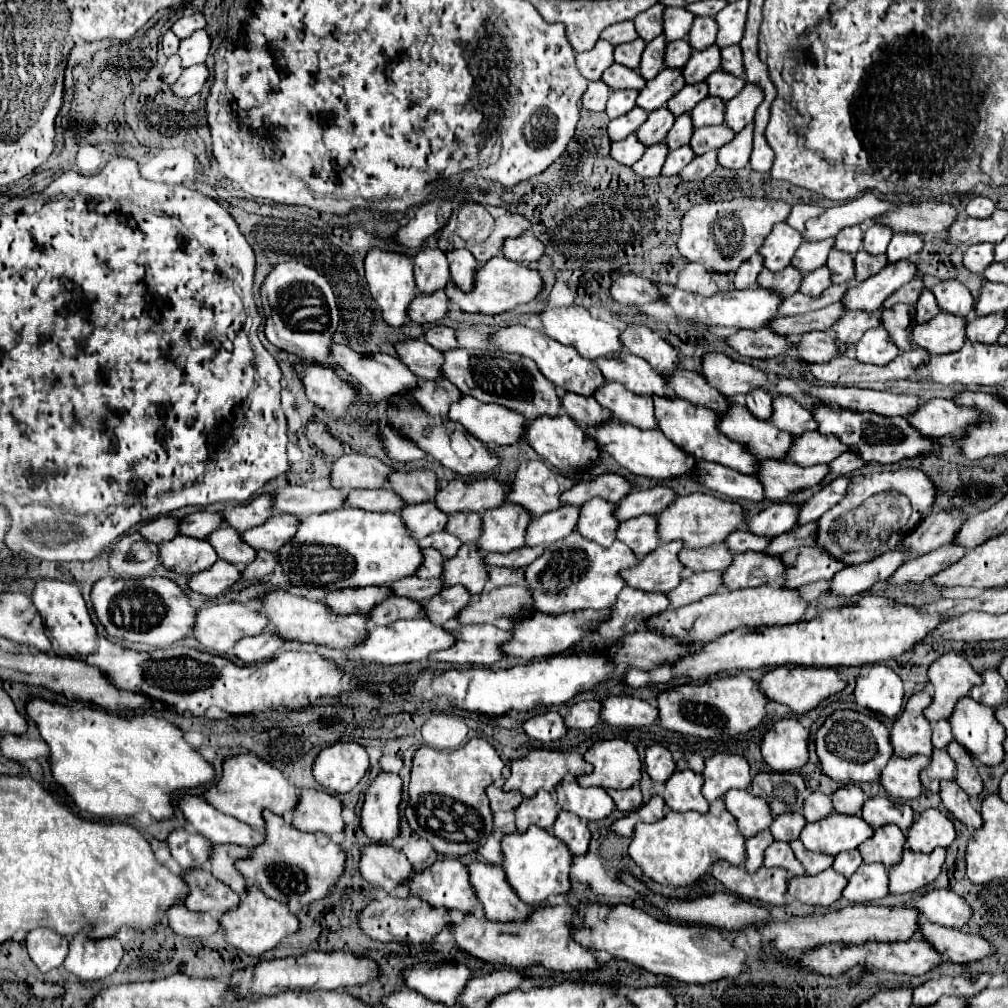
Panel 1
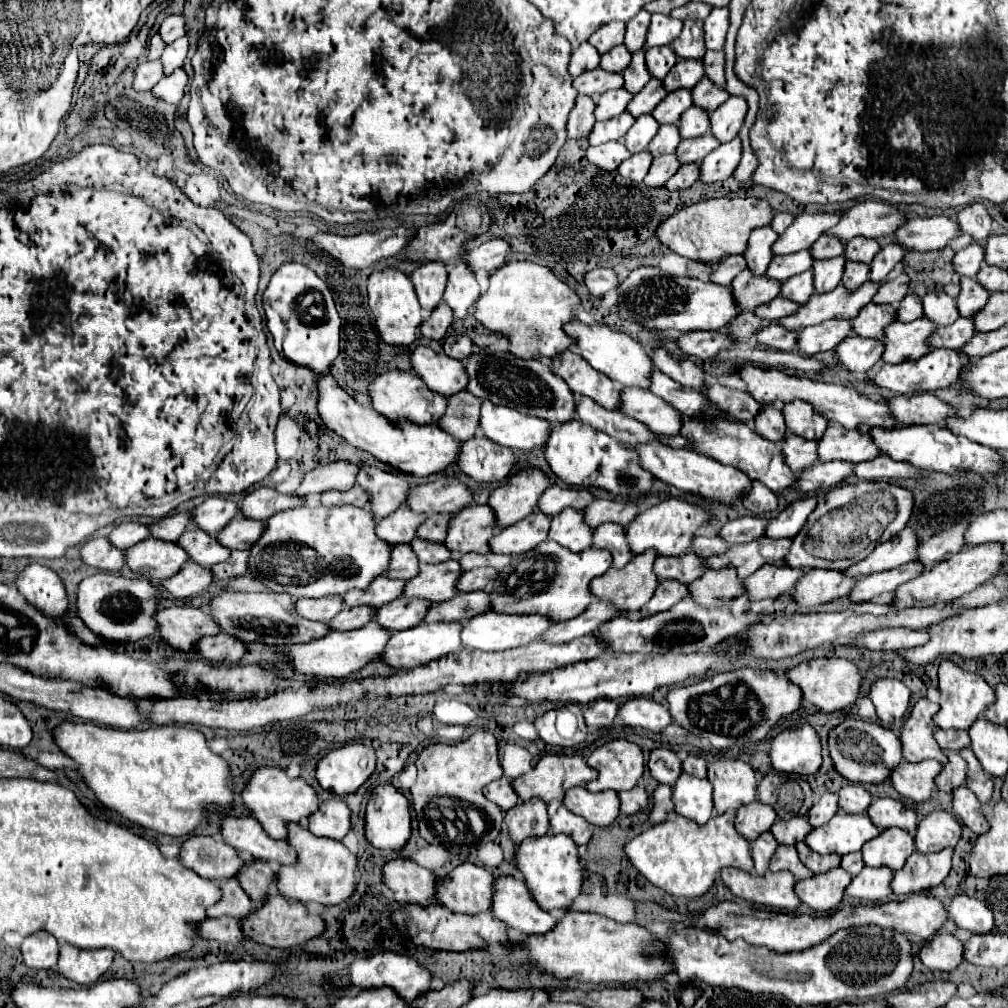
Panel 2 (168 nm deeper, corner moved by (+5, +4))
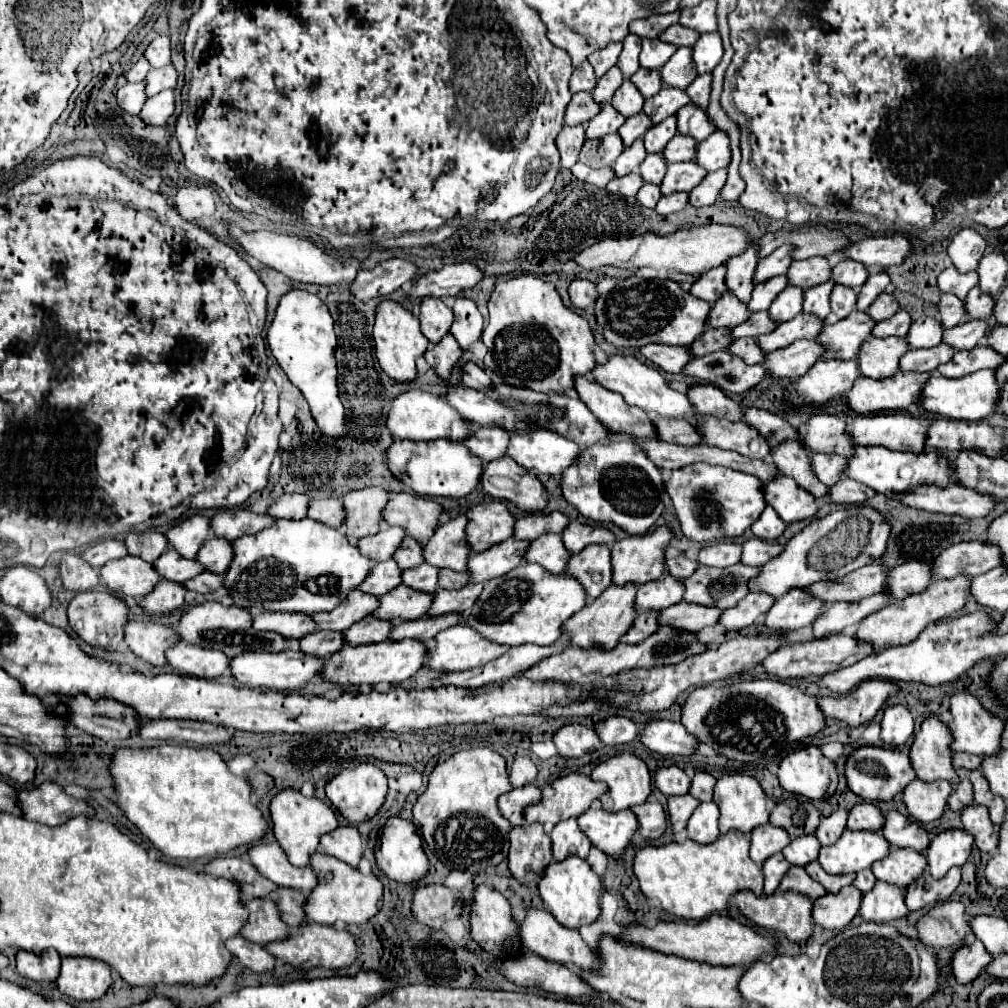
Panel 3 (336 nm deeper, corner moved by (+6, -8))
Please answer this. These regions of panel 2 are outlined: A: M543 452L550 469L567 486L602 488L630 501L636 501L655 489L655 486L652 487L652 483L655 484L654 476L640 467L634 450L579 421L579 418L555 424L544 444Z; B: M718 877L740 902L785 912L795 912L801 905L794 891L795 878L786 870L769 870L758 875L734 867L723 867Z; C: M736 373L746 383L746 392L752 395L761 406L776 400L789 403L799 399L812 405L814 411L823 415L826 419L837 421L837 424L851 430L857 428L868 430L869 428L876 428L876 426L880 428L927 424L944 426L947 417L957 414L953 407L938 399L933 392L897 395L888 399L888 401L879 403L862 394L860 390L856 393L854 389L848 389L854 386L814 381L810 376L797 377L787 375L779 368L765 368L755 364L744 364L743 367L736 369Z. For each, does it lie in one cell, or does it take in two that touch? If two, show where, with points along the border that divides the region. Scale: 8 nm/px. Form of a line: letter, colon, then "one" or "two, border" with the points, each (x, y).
A: one
B: one
C: two, border (885, 401), (888, 411), (901, 425)

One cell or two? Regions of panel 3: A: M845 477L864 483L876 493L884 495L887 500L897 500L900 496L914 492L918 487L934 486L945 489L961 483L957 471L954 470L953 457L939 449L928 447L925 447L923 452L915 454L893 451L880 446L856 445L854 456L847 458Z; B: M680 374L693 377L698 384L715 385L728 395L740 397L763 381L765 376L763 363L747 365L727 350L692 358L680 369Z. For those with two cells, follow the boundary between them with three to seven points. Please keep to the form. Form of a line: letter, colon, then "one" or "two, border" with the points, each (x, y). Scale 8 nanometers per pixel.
A: one
B: one

